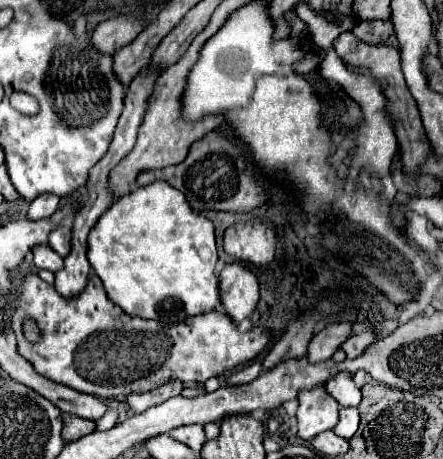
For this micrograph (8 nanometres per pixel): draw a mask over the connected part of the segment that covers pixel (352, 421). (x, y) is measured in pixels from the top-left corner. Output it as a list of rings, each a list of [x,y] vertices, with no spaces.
[[[343,407],[339,411],[339,423],[335,425],[335,433],[339,433],[339,437],[353,437],[355,431],[359,427],[359,409],[357,407]]]

